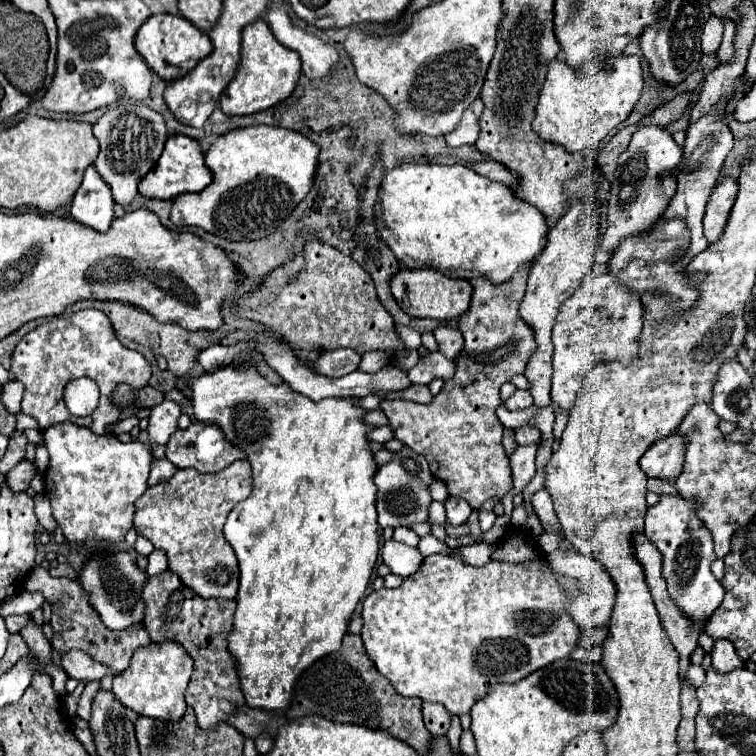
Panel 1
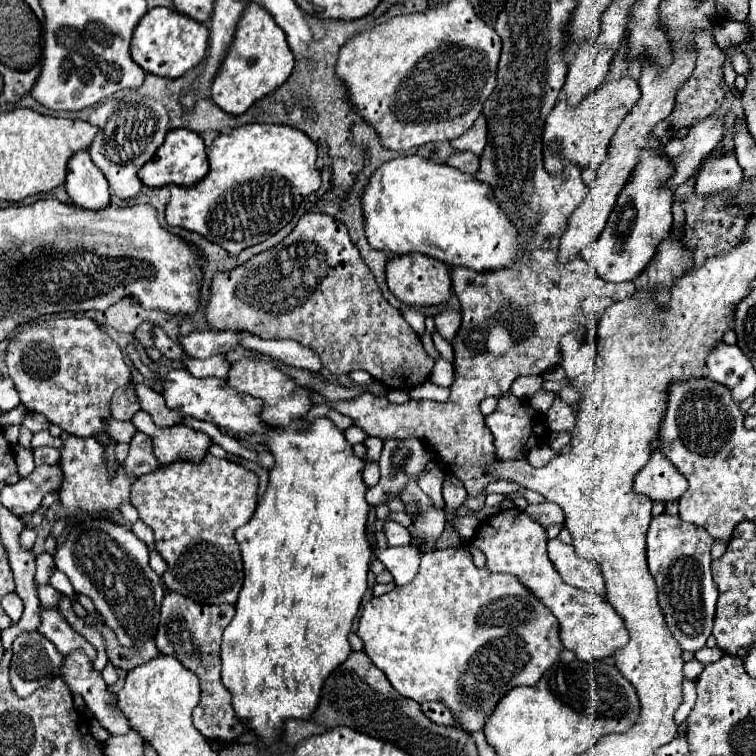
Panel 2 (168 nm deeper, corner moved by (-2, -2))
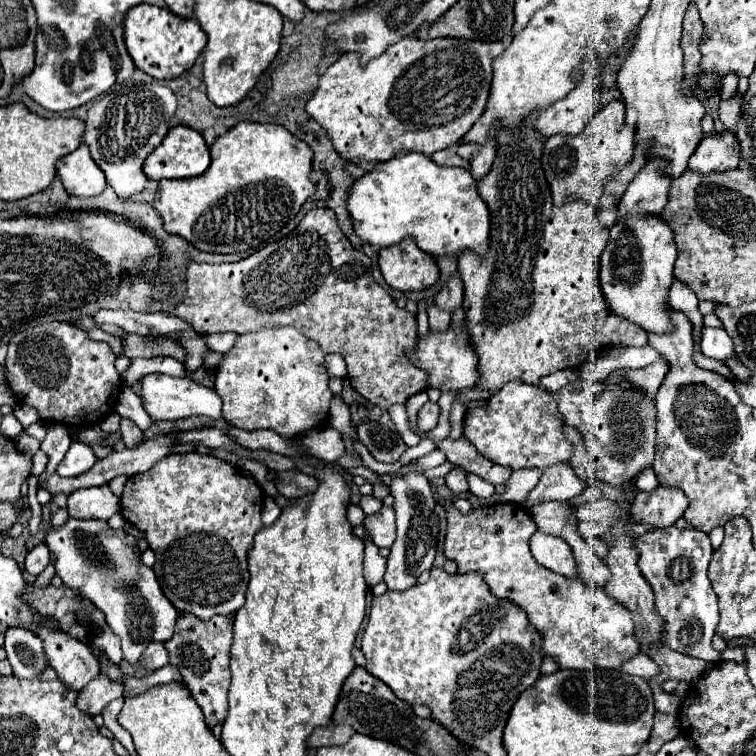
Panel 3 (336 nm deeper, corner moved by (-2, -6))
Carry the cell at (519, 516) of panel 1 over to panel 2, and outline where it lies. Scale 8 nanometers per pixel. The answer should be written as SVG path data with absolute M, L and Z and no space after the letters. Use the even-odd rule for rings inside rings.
M543 501L543 503L531 503L527 505L527 515L531 515L531 519L535 519L539 525L547 527L553 523L563 523L563 511L559 509L559 505Z

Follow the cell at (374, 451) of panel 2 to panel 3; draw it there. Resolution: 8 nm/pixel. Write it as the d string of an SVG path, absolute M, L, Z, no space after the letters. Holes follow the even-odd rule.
M409 473L399 479L393 479L389 485L395 497L395 511L397 511L397 539L391 547L391 555L387 559L387 573L385 583L389 591L407 591L409 587L417 585L417 577L423 571L433 567L435 559L435 545L439 533L439 517L435 515L435 499L431 485L425 475Z

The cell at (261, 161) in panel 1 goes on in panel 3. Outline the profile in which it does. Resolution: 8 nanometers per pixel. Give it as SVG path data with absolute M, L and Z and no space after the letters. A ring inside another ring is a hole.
M241 121L225 135L217 137L211 145L211 165L201 177L191 179L163 179L153 201L153 207L161 215L165 231L187 239L207 253L245 253L259 251L269 239L283 229L301 209L301 205L315 193L315 185L309 179L311 173L311 149L307 143L291 135L283 125Z

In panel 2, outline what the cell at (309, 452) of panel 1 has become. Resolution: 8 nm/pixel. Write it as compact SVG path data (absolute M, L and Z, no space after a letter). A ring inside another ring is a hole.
M177 369L177 371L169 371L165 375L165 389L163 389L163 397L167 401L167 407L181 407L183 415L195 417L195 419L203 419L209 423L215 423L219 429L229 429L233 433L249 433L249 435L261 435L265 437L265 447L267 451L275 457L275 465L269 469L269 483L265 493L259 497L257 501L257 509L255 515L249 519L249 523L245 527L239 527L235 531L235 539L241 547L241 557L243 557L243 565L245 565L245 581L239 593L239 599L235 603L235 617L233 621L225 627L223 631L223 643L221 643L221 659L223 659L223 685L231 691L233 695L233 709L235 715L241 721L247 721L249 727L267 743L275 743L279 739L281 733L281 723L285 719L309 719L317 707L319 695L321 695L321 687L323 681L327 679L327 675L341 665L347 655L351 653L351 645L349 645L349 631L353 625L353 619L359 611L361 599L367 591L367 573L369 573L369 565L373 559L373 549L371 543L367 539L367 517L369 517L369 505L365 501L365 493L367 493L367 485L363 481L363 467L365 461L359 459L353 453L353 447L347 443L345 433L335 427L335 423L327 417L317 417L315 423L307 421L305 417L299 419L299 429L297 433L289 433L289 427L271 427L267 423L263 423L263 419L259 419L259 411L263 407L263 401L251 397L251 395L243 395L239 391L235 391L235 387L227 387L225 379L217 379L217 377L207 377L207 379L197 379L193 377L189 371L185 369Z

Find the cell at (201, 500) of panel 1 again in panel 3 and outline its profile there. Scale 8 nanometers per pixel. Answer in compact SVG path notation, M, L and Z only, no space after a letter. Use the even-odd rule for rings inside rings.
M171 453L167 455L167 459L161 459L161 463L155 463L155 467L151 467L151 471L145 471L143 475L135 475L129 477L121 495L121 515L125 517L125 521L129 521L131 525L135 525L141 533L145 533L145 539L149 543L149 547L155 551L155 563L153 563L153 571L157 575L157 581L161 585L161 591L165 593L165 597L177 607L177 611L181 613L191 613L203 621L215 617L215 615L231 615L235 613L243 603L245 603L245 591L247 591L247 583L249 583L249 571L247 571L247 551L253 547L253 537L255 533L263 527L261 523L261 509L263 509L263 501L265 495L261 491L261 487L257 485L255 479L245 477L239 469L231 467L229 463L213 457L213 455L199 455L199 453Z

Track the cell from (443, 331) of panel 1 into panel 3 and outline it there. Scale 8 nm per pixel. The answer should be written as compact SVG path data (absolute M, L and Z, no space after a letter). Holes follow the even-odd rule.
M453 273L449 277L449 281L445 283L445 287L435 297L435 303L441 309L449 309L449 311L453 311L455 307L459 307L463 303L463 281L461 281L459 273Z

